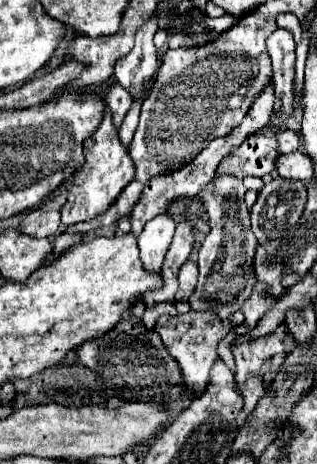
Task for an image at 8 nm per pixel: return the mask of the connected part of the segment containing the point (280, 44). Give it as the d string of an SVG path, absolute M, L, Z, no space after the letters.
M278 28L268 38L268 52L274 66L274 90L276 96L282 96L282 112L280 118L286 118L292 114L292 102L294 102L294 62L296 62L296 42L292 38L290 30Z

